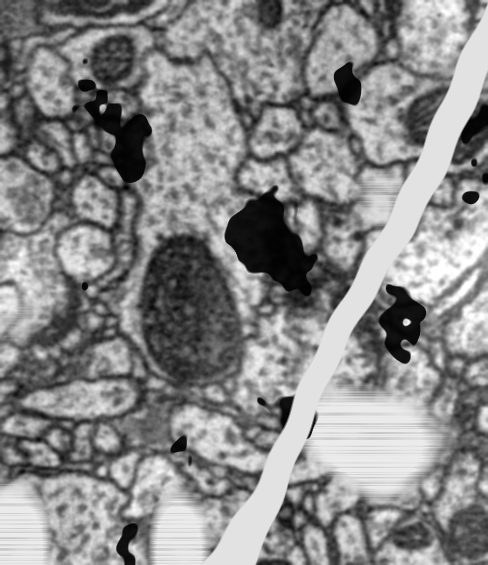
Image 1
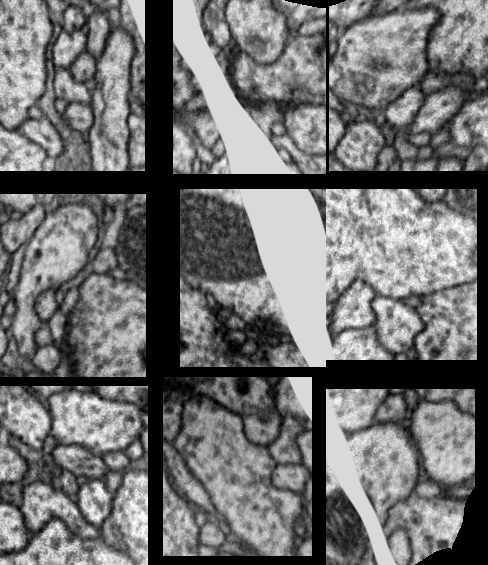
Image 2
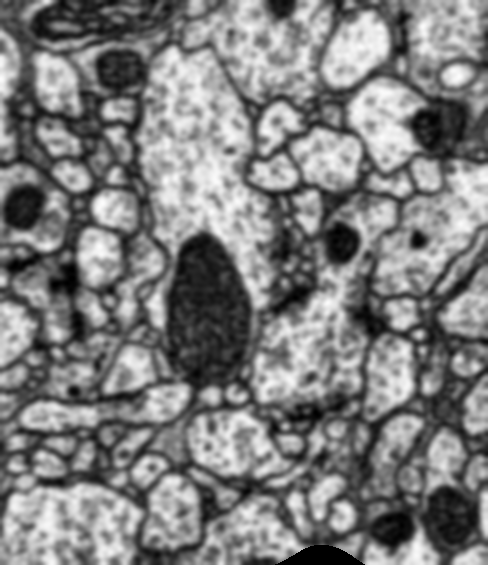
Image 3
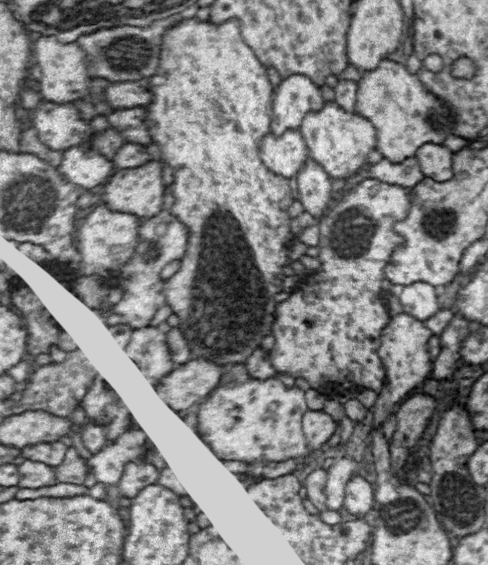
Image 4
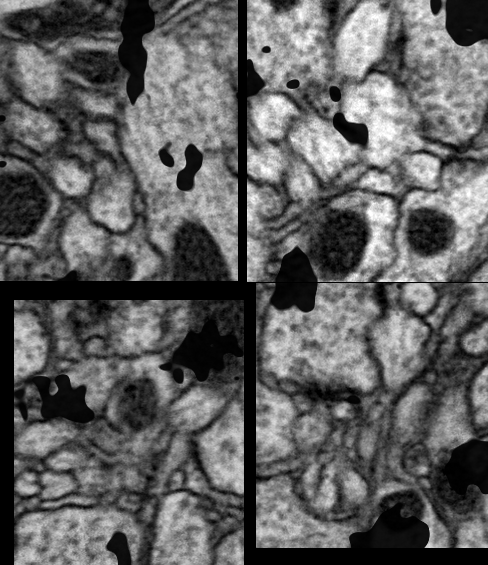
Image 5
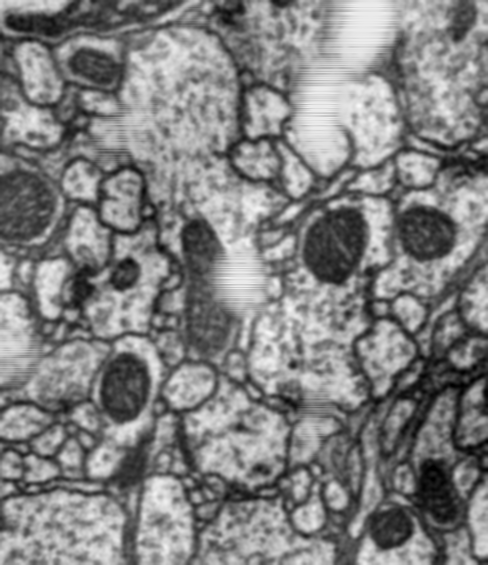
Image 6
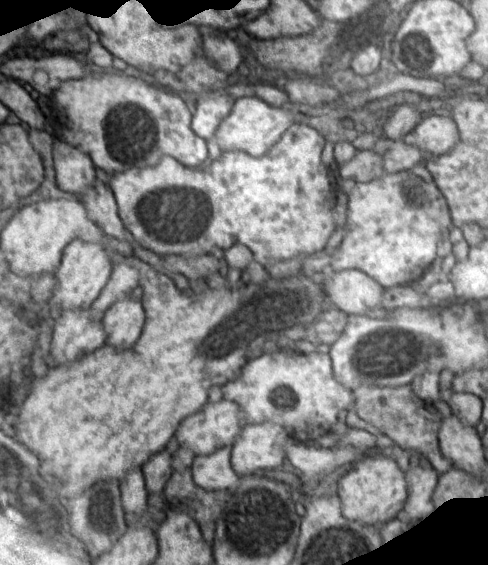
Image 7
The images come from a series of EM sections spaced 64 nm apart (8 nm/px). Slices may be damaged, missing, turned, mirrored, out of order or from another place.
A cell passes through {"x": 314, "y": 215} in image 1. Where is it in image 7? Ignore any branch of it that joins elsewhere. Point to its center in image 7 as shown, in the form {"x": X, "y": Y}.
{"x": 124, "y": 276}

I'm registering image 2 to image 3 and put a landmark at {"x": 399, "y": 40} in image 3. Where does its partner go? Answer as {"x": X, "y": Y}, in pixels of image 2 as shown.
{"x": 447, "y": 491}

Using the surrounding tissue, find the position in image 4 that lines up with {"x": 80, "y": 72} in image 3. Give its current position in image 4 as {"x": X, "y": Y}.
{"x": 94, "y": 59}

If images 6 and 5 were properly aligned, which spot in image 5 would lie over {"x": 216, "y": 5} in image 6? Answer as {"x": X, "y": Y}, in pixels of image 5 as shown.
{"x": 209, "y": 3}

